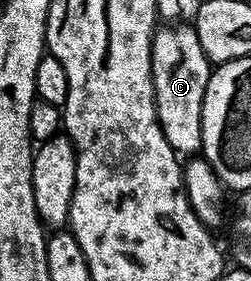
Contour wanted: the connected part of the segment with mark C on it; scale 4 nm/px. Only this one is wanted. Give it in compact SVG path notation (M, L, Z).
M162 25L154 32L152 41L152 85L158 123L162 126L168 145L182 157L202 150L202 106L208 89L212 64L200 45L193 26Z

